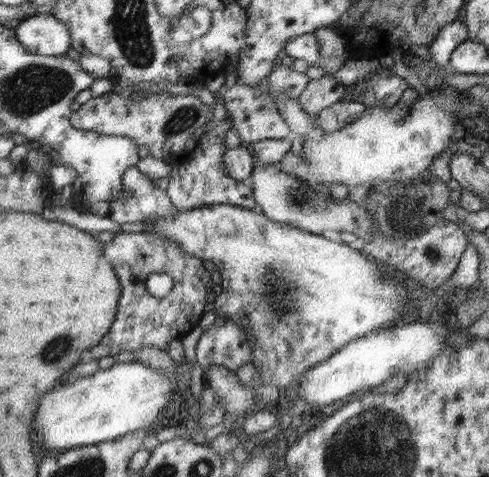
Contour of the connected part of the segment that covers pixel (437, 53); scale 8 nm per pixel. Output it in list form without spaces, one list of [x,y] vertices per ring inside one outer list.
[[[461,18],[442,27],[436,38],[428,45],[428,52],[434,64],[447,65],[452,51],[466,39],[468,39],[468,31]]]

